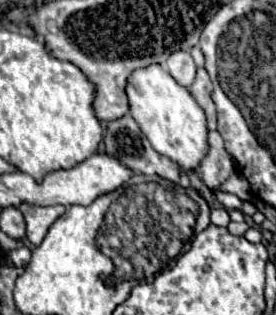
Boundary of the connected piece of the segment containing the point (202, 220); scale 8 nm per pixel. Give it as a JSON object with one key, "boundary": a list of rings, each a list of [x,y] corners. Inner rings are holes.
{"boundary":[[[188,188],[185,190],[185,192],[187,195],[189,195],[191,197],[192,200],[194,200],[198,204],[198,206],[200,208],[200,213],[196,220],[196,225],[195,225],[195,229],[194,229],[195,233],[199,233],[199,232],[203,231],[204,229],[206,229],[206,227],[208,227],[208,225],[210,225],[211,210],[210,210],[207,202],[204,200],[203,197],[198,195],[199,193],[196,190],[194,190],[193,188]]]}

